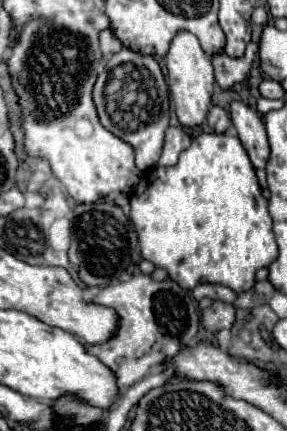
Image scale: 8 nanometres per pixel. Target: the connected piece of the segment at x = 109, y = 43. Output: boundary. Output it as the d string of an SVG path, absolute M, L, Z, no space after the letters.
M106 28L106 30L100 32L100 50L102 50L104 56L108 56L108 54L116 54L116 52L120 52L122 48L124 48L122 42L112 34L110 28Z

